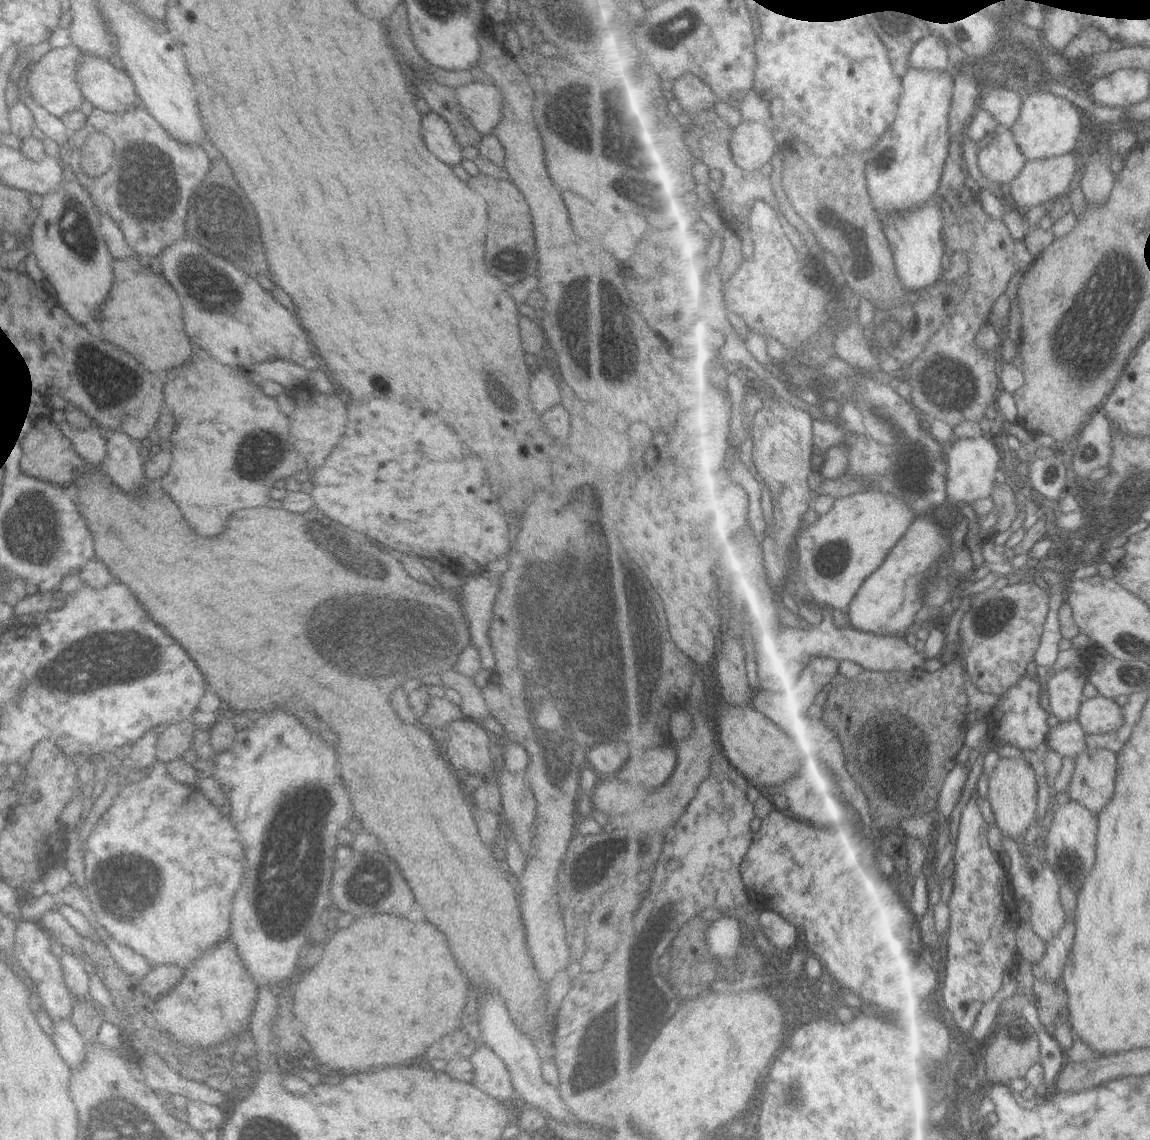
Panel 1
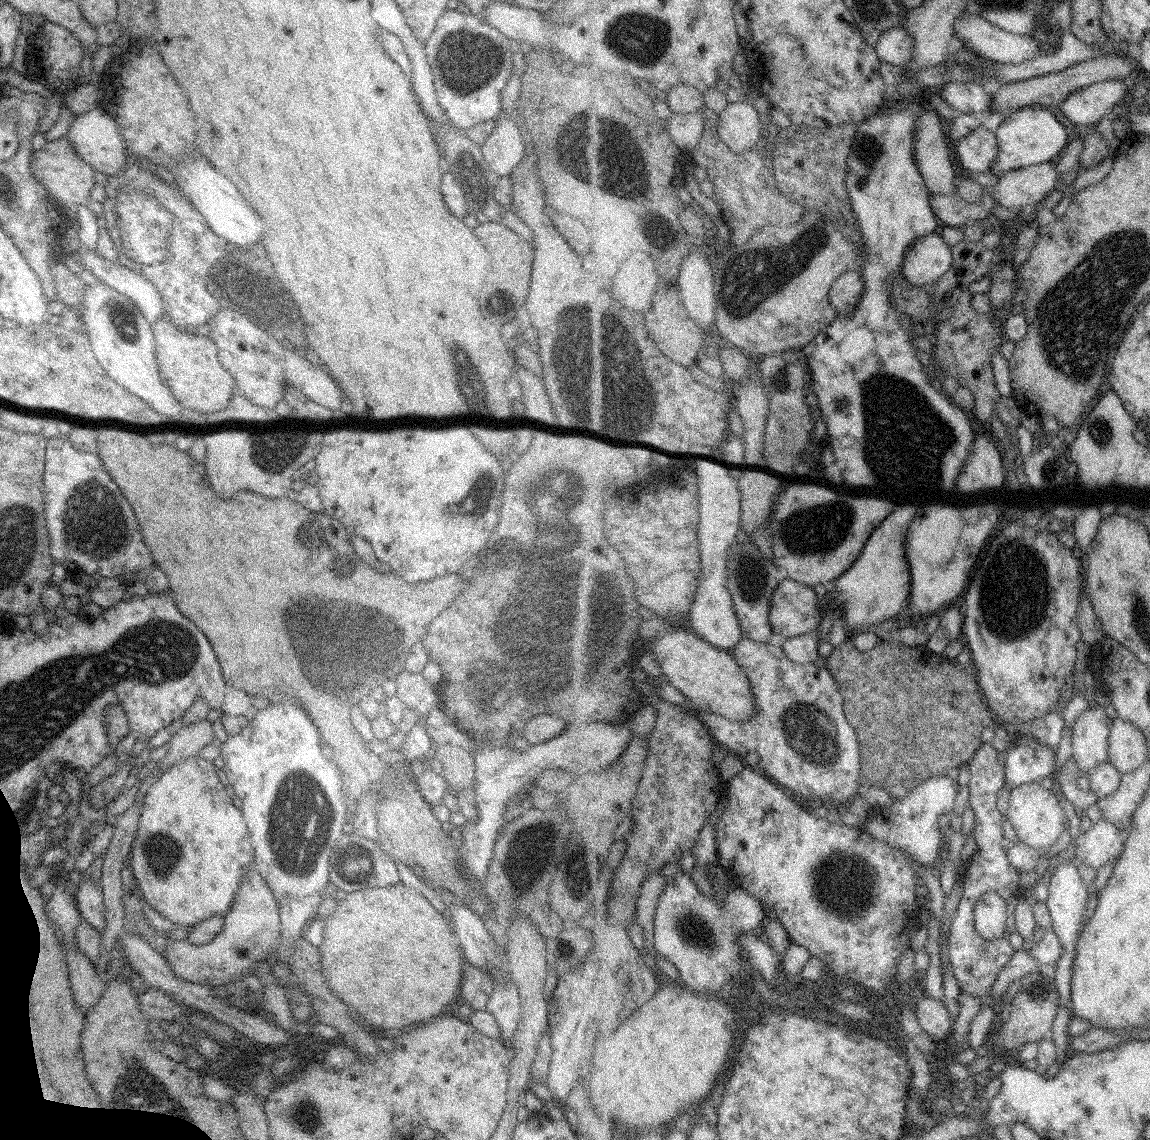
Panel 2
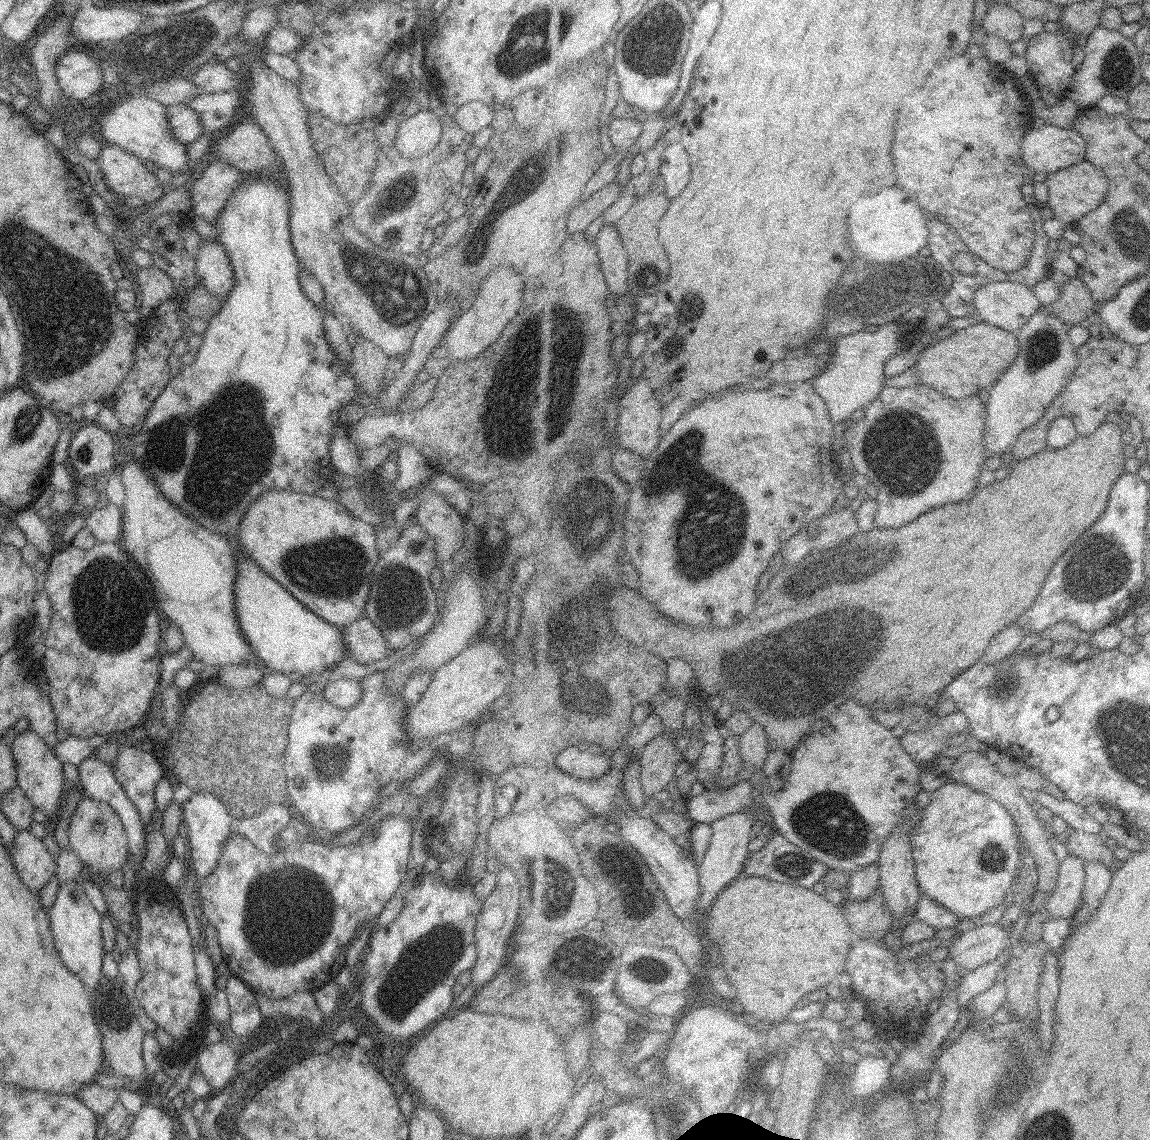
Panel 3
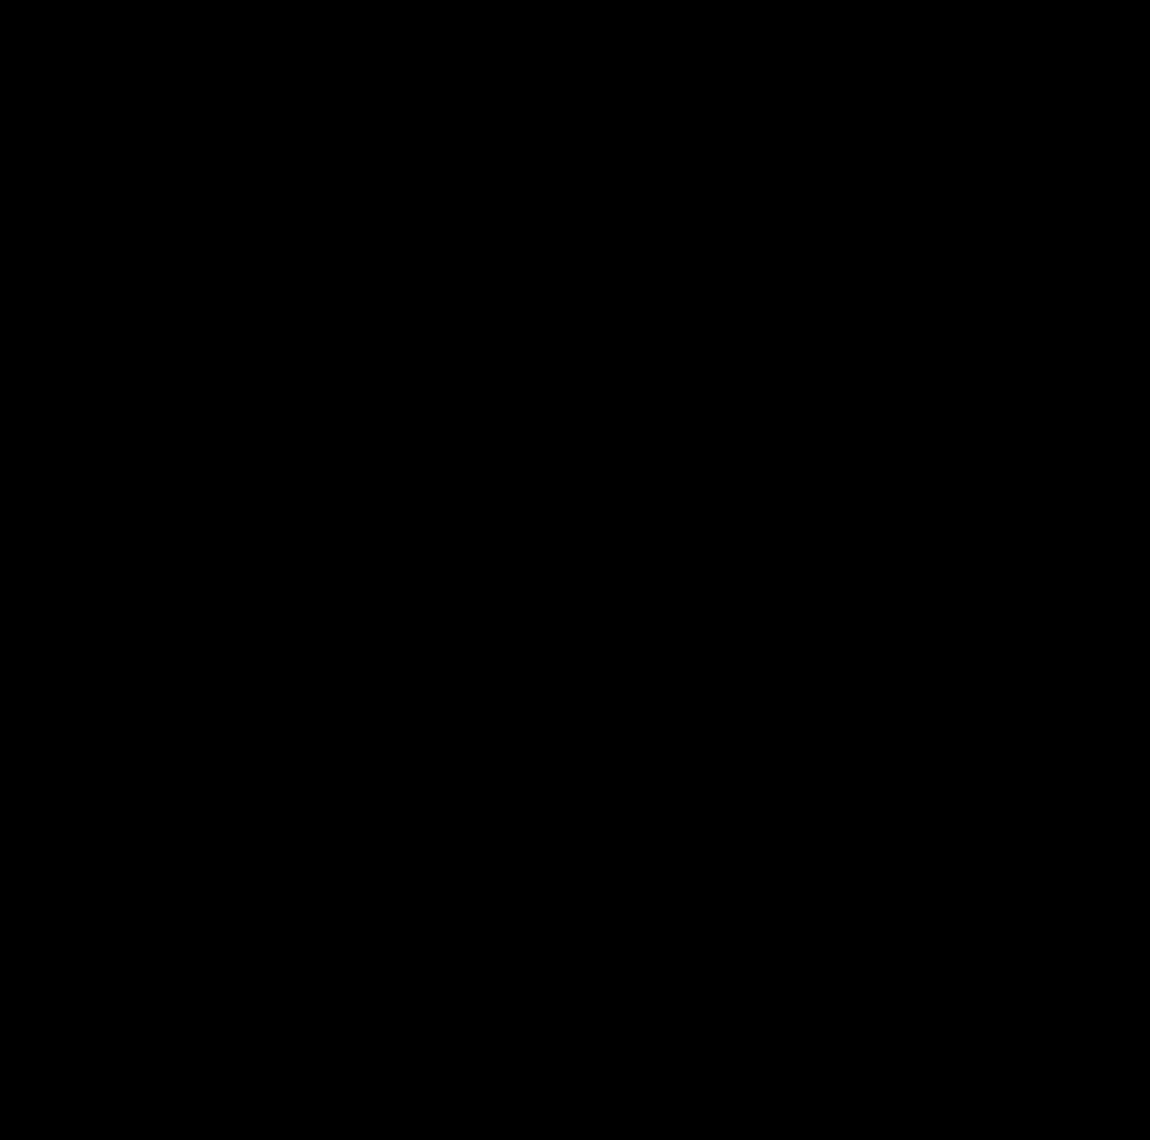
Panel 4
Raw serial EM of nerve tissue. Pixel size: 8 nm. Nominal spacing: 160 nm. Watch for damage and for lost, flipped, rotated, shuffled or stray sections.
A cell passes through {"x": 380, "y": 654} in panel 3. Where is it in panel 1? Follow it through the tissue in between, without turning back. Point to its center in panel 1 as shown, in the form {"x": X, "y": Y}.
{"x": 793, "y": 650}

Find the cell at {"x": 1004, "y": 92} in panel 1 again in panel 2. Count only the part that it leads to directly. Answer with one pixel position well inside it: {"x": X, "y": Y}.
{"x": 969, "y": 98}

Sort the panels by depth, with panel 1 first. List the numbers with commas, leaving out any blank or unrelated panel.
1, 2, 3

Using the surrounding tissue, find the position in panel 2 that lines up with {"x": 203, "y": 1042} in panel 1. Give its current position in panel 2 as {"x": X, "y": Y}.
{"x": 234, "y": 1012}

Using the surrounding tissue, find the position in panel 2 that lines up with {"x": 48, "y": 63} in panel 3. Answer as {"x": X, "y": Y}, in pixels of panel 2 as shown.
{"x": 1097, "y": 95}

